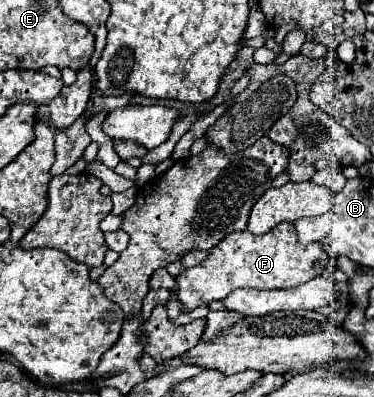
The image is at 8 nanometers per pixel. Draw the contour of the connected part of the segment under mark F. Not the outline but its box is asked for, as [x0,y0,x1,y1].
[177,222,331,312]

